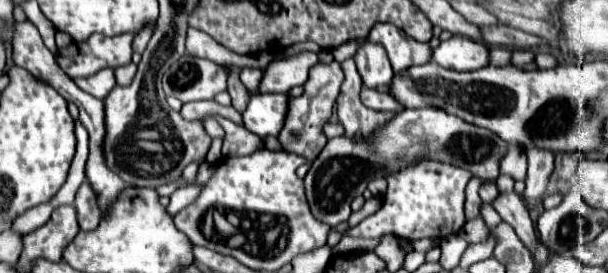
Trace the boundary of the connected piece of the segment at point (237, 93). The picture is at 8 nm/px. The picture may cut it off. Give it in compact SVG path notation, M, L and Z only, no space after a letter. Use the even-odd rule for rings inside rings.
M230 67L230 77L228 77L228 93L232 97L232 107L242 113L250 101L248 97L248 89L242 87L242 81L238 79L238 73L240 69L238 67Z

